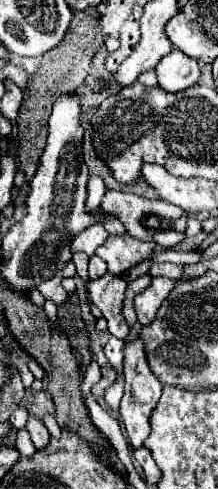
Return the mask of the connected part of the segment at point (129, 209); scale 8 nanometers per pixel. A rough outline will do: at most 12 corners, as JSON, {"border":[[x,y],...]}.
{"border":[[106,192],[100,208],[122,220],[134,236],[146,214],[171,219],[182,208],[128,192]]}

